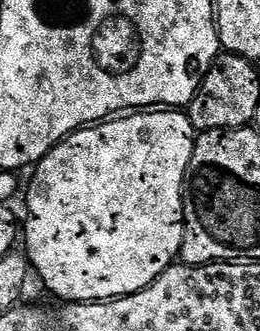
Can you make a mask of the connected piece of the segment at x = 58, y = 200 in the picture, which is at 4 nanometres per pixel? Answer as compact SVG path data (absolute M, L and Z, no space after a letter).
M159 109L148 113L144 119L132 119L129 123L118 123L105 130L74 135L58 143L56 147L46 151L33 160L28 168L29 184L24 184L25 196L21 199L21 221L19 229L25 235L25 243L29 246L29 261L32 270L37 271L39 278L45 282L45 287L60 302L65 305L79 303L107 303L111 299L121 299L125 295L134 295L163 274L168 267L174 266L175 260L181 254L181 242L185 236L185 212L183 210L183 192L185 190L185 174L191 165L193 145L195 142L195 125L188 114L181 109Z

